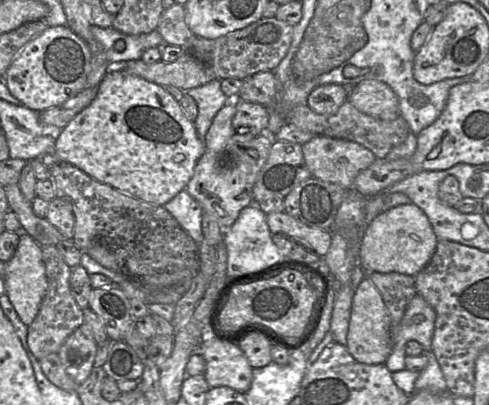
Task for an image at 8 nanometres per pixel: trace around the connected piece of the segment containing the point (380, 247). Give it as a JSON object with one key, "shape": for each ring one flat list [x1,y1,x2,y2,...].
{"shape":[[411,203,399,205,368,224,358,246,358,264,365,273,396,272,415,277,430,261,437,243,438,239,424,212]]}

